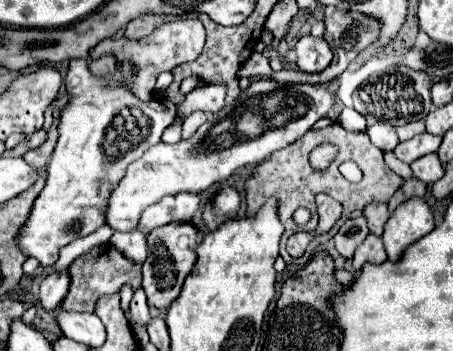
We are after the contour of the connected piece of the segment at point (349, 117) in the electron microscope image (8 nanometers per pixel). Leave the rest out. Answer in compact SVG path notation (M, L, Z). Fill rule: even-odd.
M344 108L338 122L346 128L346 130L354 130L354 132L364 132L366 130L366 120L362 114L358 114L354 108Z

